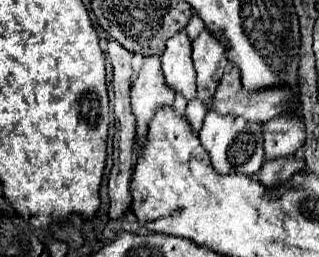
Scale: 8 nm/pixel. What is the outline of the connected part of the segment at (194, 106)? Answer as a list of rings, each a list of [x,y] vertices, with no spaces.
[[[193,100],[193,102],[187,104],[185,118],[187,118],[187,122],[189,122],[189,126],[191,126],[191,130],[193,130],[195,134],[199,134],[201,122],[203,122],[205,114],[207,114],[207,106],[205,106],[201,100]]]

